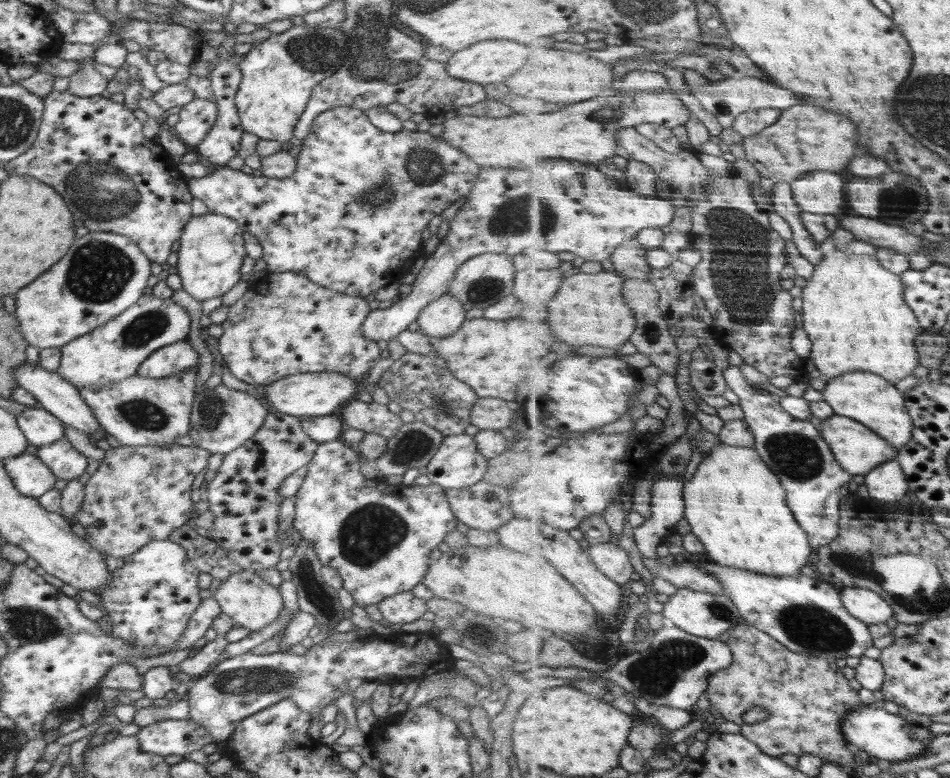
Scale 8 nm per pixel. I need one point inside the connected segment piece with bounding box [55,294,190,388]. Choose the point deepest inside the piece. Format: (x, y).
(113, 351)

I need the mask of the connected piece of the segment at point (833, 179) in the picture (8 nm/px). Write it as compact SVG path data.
M820 170L792 182L792 189L802 211L844 215L848 210L847 184L838 171Z

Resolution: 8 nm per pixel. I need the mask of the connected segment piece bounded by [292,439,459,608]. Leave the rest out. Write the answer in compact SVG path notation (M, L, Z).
M341 440L319 443L306 466L305 480L295 496L296 512L292 526L299 531L301 538L314 543L323 565L338 571L343 587L352 595L354 604L365 608L420 584L432 563L430 552L455 530L459 520L440 486L433 483L430 486L390 486L382 478L368 479L360 472L363 461L359 453Z

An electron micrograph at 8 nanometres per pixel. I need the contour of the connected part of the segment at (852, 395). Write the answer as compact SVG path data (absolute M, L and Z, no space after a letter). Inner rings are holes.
M852 371L828 379L827 386L822 391L837 414L855 418L872 430L884 435L898 450L906 447L914 437L915 419L908 410L905 393L900 392L895 384L884 375L870 371Z

